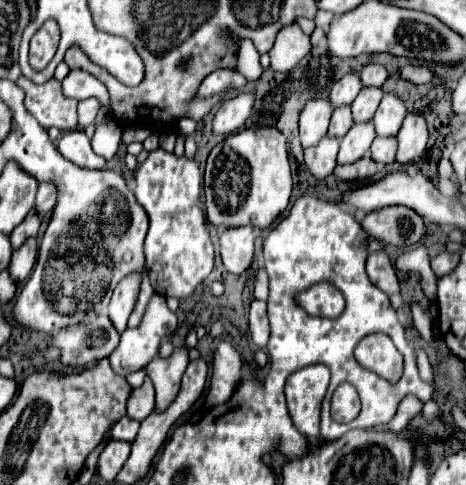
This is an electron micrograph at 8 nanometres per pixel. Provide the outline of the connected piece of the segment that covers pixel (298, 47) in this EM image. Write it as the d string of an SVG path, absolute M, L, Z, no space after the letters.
M289 24L281 28L281 32L275 38L273 48L269 50L271 56L271 68L275 72L289 72L299 64L299 60L311 50L309 36L301 32L297 24Z

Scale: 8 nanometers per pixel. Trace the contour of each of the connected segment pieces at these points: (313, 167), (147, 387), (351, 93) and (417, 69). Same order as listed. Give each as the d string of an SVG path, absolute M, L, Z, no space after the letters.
M325 134L317 146L305 150L305 164L315 178L325 178L335 170L339 146L341 138Z
M145 378L143 386L135 388L129 394L129 400L127 400L127 416L141 422L149 412L153 412L153 406L155 406L155 390L153 390L151 380Z
M349 72L341 80L337 80L337 84L333 84L329 100L331 100L333 106L351 104L357 98L357 94L359 94L361 88L363 88L363 84L361 84L359 74L357 72Z
M409 64L409 66L405 66L401 70L401 76L405 80L415 82L415 84L427 84L427 82L431 82L435 78L435 72L431 68L427 68L427 66L413 66L413 64Z

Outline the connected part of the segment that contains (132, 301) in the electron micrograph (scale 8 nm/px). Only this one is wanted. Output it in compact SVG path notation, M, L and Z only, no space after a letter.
M135 272L135 274L125 276L125 280L121 280L117 284L117 288L113 290L113 296L111 296L111 302L107 308L109 308L109 316L115 324L115 328L119 332L123 332L127 328L127 318L137 304L139 288L141 288L141 276L137 276L137 272Z

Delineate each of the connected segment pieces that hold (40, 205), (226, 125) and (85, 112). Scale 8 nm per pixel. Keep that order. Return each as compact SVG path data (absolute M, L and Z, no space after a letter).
M39 184L37 200L35 200L37 212L47 214L55 208L55 204L57 204L57 188L53 188L53 184Z
M243 92L231 100L225 100L215 112L213 132L215 134L233 134L237 128L243 128L249 112L253 108L253 92Z
M87 98L87 100L81 100L81 102L79 102L79 126L81 126L81 128L93 124L99 106L101 106L101 104L99 104L97 98Z

